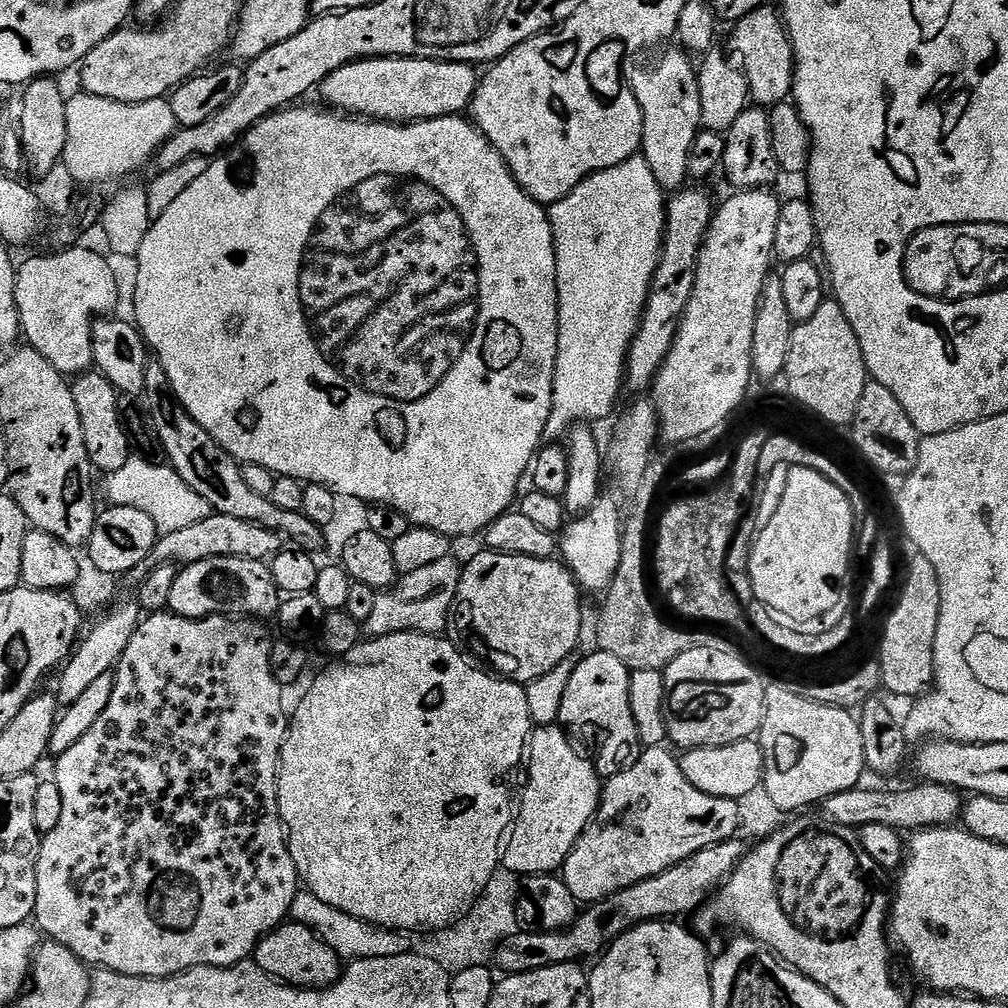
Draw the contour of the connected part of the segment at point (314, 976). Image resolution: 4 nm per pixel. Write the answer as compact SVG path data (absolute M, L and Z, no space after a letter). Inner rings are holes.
M285 922L261 940L254 962L262 971L293 988L327 988L342 975L342 961L330 946L316 939L314 930L295 922Z

